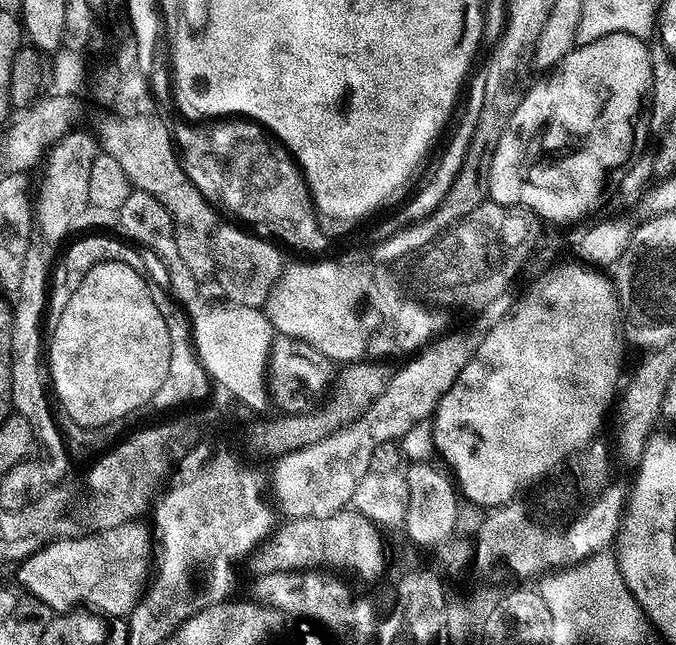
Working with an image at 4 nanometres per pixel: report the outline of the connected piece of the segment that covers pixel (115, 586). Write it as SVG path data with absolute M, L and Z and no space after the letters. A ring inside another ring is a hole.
M140 522L114 526L110 530L94 532L86 536L65 536L41 545L19 561L15 583L25 588L27 595L33 600L40 600L50 606L53 613L71 613L73 610L87 610L101 617L127 617L132 611L150 574L150 536L144 533Z

